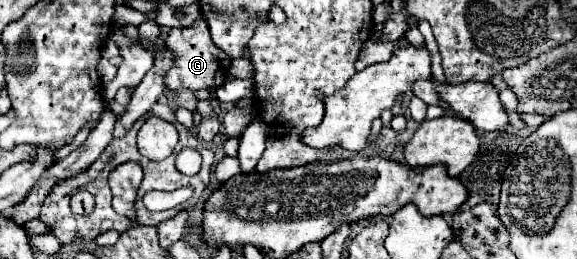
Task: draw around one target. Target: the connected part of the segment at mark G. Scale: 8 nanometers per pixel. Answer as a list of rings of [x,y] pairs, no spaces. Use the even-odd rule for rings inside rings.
[[[202,16],[188,28],[172,28],[170,34],[166,36],[166,42],[168,42],[168,48],[174,52],[174,64],[164,78],[168,88],[188,88],[188,90],[196,92],[202,88],[212,90],[212,88],[218,88],[224,84],[230,60],[212,42],[210,32],[208,32],[208,24]]]

